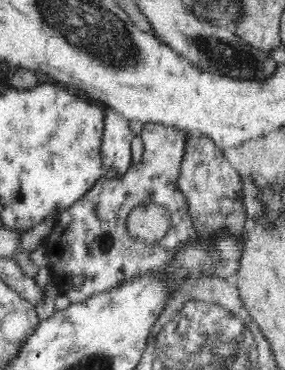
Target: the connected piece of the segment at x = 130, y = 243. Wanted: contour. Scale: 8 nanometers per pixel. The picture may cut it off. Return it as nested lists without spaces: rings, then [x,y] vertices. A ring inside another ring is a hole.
[[[144,123],[142,134],[144,152],[141,161],[127,170],[125,175],[118,178],[105,178],[105,175],[71,207],[65,211],[55,213],[55,224],[47,238],[44,239],[43,248],[49,258],[49,270],[51,284],[56,287],[58,293],[65,294],[70,299],[71,304],[76,304],[92,295],[107,292],[123,282],[135,279],[149,272],[160,272],[166,270],[174,255],[189,241],[197,237],[189,208],[177,183],[189,134],[186,131],[173,126],[166,126],[158,123]],[[153,202],[169,210],[171,218],[170,227],[163,239],[155,244],[143,243],[139,238],[133,237],[127,229],[127,218],[129,212],[139,204]]]

